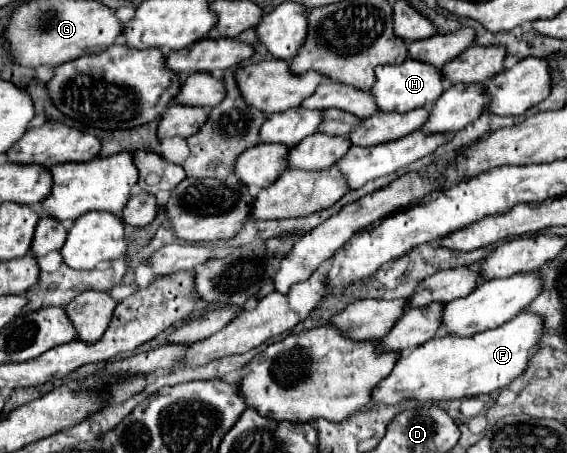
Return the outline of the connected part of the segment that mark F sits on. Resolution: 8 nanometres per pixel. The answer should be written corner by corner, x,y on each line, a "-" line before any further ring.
522,312
498,328
474,334
474,338
442,338
434,336
422,346
400,354
394,370
372,390
372,406
394,406
404,400
442,402
490,394
508,386
518,378
530,358
530,350
538,344
542,318

